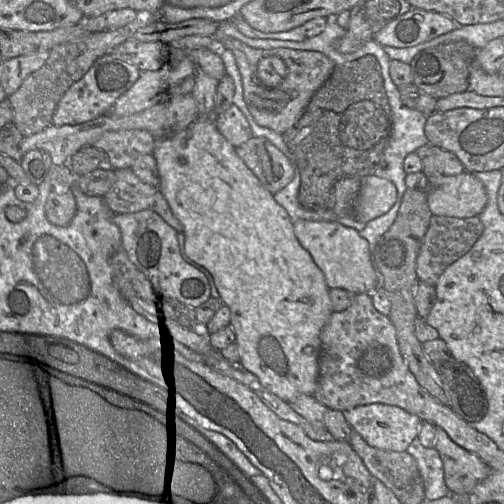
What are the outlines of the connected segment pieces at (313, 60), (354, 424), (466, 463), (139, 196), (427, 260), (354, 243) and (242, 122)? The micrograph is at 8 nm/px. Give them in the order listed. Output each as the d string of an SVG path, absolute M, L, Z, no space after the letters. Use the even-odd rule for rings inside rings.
M219 28L214 34L214 39L218 42L219 48L226 48L235 55L239 71L243 81L244 99L253 118L262 127L269 128L281 135L289 131L297 121L303 116L312 97L323 86L333 73L336 65L325 54L318 51L294 50L290 48L274 48L274 49L257 49L246 45L245 43L222 33ZM277 56L284 60L288 73L286 77L274 88L266 87L258 77L258 63L262 58Z
M382 403L356 406L343 414L350 427L359 433L370 446L396 452L406 451L411 442L418 437L423 422L417 415L398 406Z
M436 427L434 448L439 453L444 470L445 484L450 493L471 494L474 487L484 480L492 469L477 455L456 444L441 428Z
M130 168L115 170L115 181L103 199L114 215L150 210L178 233L184 231L159 188L141 181Z
M432 215L416 260L416 273L419 281L435 287L444 270L474 246L483 229L484 226L478 216L455 218Z
M309 221L293 222L296 238L307 250L324 274L327 286L342 288L356 294L372 293L377 287L377 277L371 262L369 243L358 231L337 222Z
M232 104L226 111L213 115L219 132L236 148L254 137L243 112Z

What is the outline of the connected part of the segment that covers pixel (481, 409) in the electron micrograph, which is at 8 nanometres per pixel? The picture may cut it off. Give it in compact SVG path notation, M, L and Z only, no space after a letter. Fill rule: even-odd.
M454 357L433 364L447 396L447 405L468 423L480 421L488 411L488 401L472 369Z

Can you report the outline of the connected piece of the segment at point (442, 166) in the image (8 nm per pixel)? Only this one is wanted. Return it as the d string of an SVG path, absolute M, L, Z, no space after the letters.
M426 144L416 151L423 164L423 173L430 187L443 185L449 177L465 171L462 162L451 152L432 144Z

